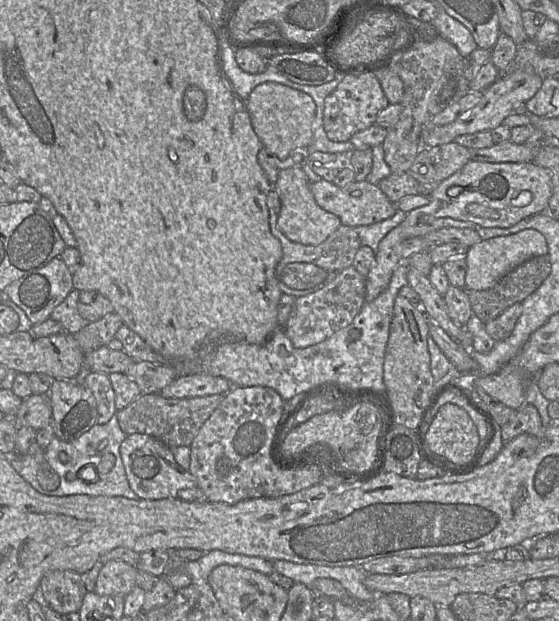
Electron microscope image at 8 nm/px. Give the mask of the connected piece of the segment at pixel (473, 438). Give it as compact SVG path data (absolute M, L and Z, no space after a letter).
M445 404L426 434L429 449L465 466L475 457L480 441L476 425L470 415L457 404Z

